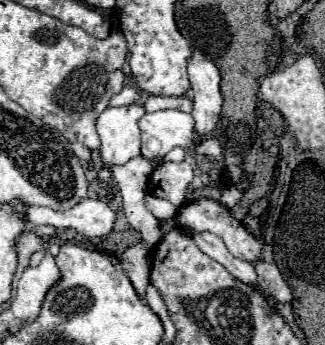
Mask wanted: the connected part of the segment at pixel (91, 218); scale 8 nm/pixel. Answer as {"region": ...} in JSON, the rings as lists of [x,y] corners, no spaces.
{"region":[[[84,198],[66,212],[38,206],[30,206],[24,210],[28,214],[28,222],[40,222],[40,226],[50,224],[54,228],[72,228],[88,238],[106,236],[116,222],[114,210],[106,202],[94,198]]]}

